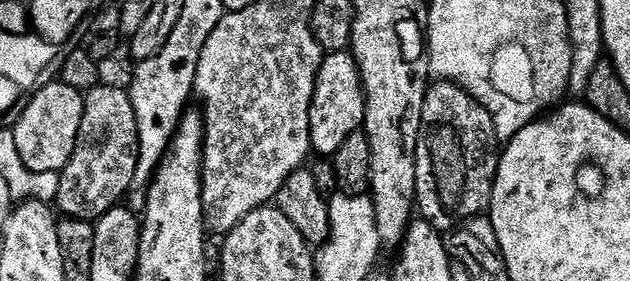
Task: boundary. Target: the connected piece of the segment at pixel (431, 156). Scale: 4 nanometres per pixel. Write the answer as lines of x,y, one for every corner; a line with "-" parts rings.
436,80
428,88
423,108
423,126
419,132
415,166
417,167
417,187
415,204
428,226
440,231
450,231
456,225
471,217
486,214
491,207
491,196
495,186
495,176
499,170
501,141
495,134
496,118
471,94
452,81

